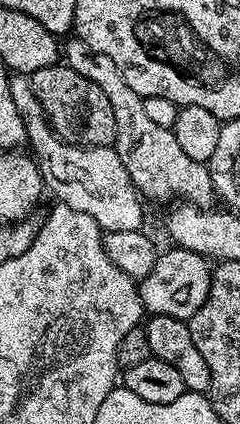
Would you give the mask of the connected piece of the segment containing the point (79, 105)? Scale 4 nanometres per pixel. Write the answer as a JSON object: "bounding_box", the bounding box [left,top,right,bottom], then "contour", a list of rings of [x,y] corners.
{"bounding_box":[29,63,116,147],"contour":[[[55,63],[29,74],[30,86],[46,117],[46,123],[62,141],[68,145],[93,147],[95,145],[113,146],[116,135],[116,119],[112,107],[96,83],[84,79],[72,71],[65,63]]]}

